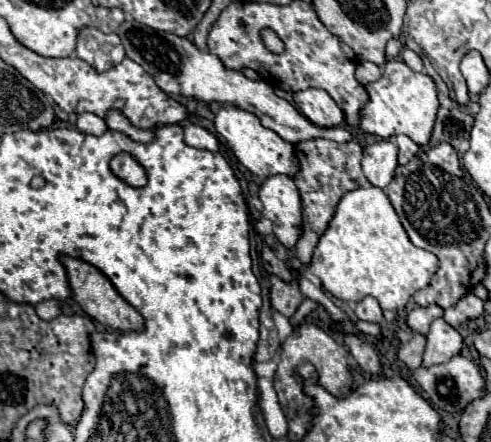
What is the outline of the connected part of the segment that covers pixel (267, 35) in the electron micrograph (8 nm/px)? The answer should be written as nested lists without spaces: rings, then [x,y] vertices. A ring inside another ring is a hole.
[[[262,30],[261,32],[262,40],[265,46],[268,46],[268,50],[272,50],[272,52],[280,52],[280,48],[282,48],[282,42],[280,42],[280,38],[272,32],[272,30]]]

